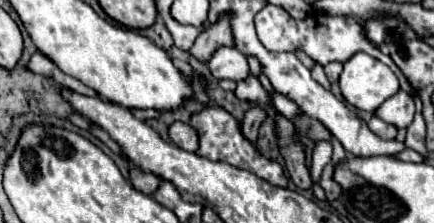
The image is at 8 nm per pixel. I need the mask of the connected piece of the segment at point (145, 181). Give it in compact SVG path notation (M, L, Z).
M134 165L130 167L130 181L132 181L134 189L138 189L138 191L142 191L146 195L152 195L160 185L160 179L154 173L146 173L146 171L142 171L142 169L134 167Z

